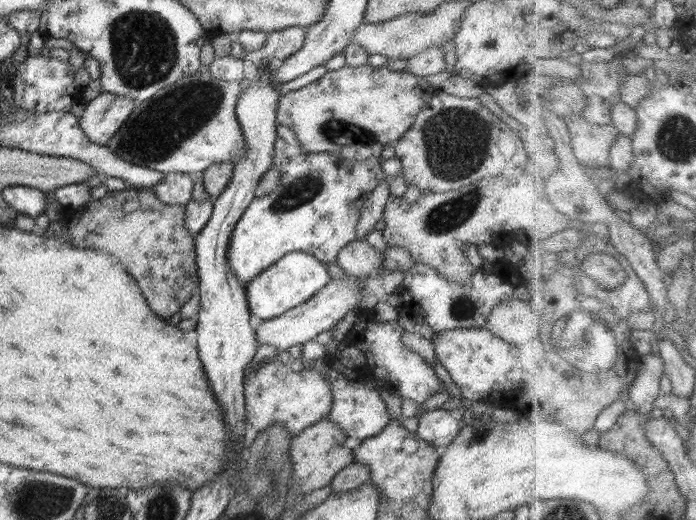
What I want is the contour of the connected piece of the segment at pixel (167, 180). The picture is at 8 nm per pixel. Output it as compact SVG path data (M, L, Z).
M164 173L150 190L164 203L178 205L192 200L193 175L188 173Z

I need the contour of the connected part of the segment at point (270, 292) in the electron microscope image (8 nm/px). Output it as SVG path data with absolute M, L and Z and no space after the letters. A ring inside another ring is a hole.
M288 252L246 284L249 311L252 316L260 320L267 321L276 318L287 310L310 300L331 279L326 264L320 262L315 256L306 252Z

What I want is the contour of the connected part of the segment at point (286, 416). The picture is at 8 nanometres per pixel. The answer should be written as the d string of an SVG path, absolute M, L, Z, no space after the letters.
M284 358L270 360L264 364L258 372L245 374L244 381L245 388L245 420L246 420L246 434L250 436L250 440L254 440L256 434L268 426L274 424L283 425L288 429L290 435L298 435L302 430L320 422L324 419L332 408L332 389L328 379L324 377L324 373L320 373L318 369L303 369L298 372L291 369Z

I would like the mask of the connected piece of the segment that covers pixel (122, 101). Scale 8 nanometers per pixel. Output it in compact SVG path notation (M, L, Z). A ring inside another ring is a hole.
M103 92L86 102L86 108L79 120L80 128L88 140L107 146L136 105L136 100L132 98Z

